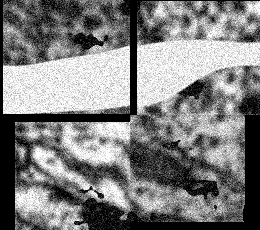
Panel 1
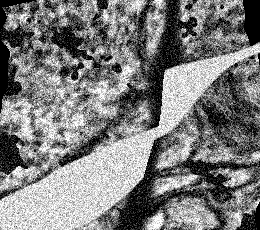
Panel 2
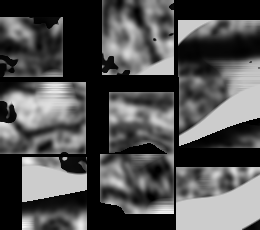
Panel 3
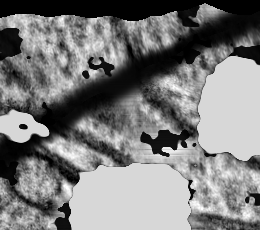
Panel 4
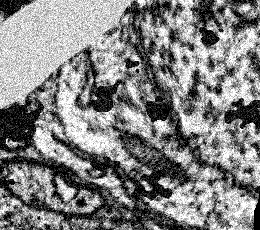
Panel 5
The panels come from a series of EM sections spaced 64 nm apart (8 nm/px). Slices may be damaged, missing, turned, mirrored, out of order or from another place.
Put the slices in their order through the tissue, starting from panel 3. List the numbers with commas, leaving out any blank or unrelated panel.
3, 1, 5, 4, 2

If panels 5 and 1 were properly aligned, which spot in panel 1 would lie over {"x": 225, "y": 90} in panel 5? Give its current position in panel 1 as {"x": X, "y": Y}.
{"x": 219, "y": 86}

